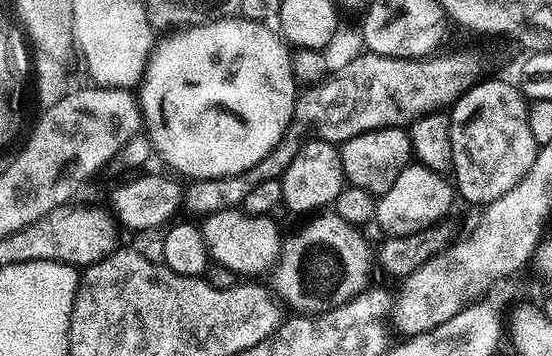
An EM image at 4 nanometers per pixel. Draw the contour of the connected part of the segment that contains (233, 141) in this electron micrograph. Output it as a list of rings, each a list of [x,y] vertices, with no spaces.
[[[243,16],[220,18],[216,22],[207,22],[201,26],[190,26],[168,32],[164,38],[155,43],[152,53],[148,56],[148,67],[144,69],[144,79],[138,84],[138,97],[140,99],[140,110],[144,117],[143,129],[152,142],[155,157],[169,166],[169,171],[177,175],[185,174],[188,180],[199,180],[201,178],[229,178],[245,174],[254,164],[258,164],[269,154],[282,140],[282,136],[288,131],[292,122],[292,113],[296,107],[298,97],[298,83],[292,71],[292,56],[289,47],[283,37],[271,25],[263,22],[255,22]]]

